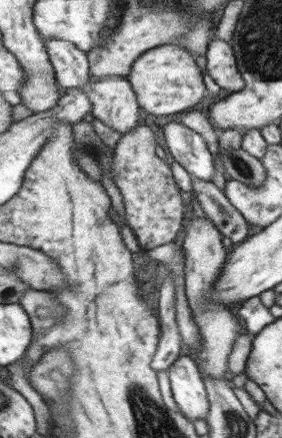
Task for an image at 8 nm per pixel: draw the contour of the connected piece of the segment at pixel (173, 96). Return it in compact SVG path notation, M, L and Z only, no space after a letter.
M173 43L146 50L142 56L136 58L124 78L134 90L140 108L153 116L181 113L195 106L207 95L200 68L195 64L194 57L189 51Z

